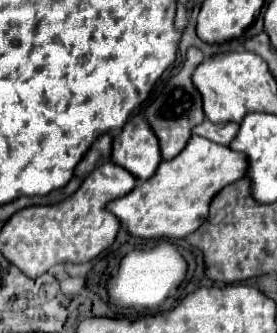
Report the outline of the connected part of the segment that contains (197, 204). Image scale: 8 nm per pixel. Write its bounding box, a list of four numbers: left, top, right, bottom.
[107,134,249,240]

